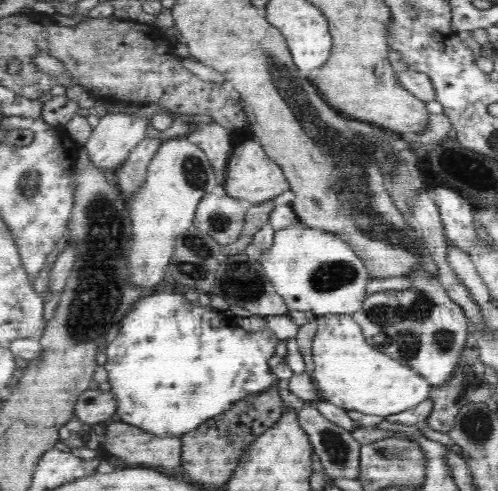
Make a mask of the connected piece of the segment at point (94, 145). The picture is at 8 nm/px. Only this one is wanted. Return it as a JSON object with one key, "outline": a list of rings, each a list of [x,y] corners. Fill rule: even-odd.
{"outline":[[[110,112],[100,118],[83,146],[91,163],[112,176],[126,162],[132,148],[147,136],[147,130],[145,117]]]}

